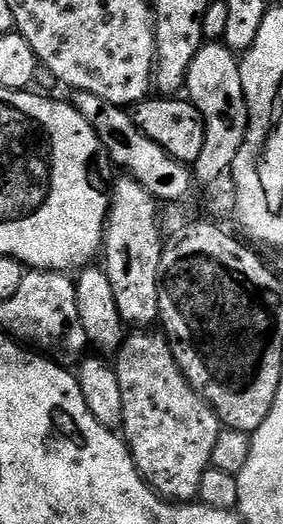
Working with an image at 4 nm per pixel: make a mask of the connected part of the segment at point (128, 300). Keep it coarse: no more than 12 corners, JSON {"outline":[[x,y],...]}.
{"outline":[[112,185],[104,268],[120,319],[159,320],[160,202]]}

